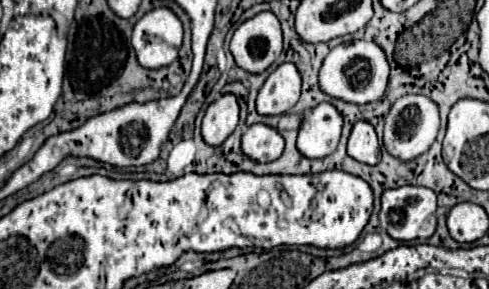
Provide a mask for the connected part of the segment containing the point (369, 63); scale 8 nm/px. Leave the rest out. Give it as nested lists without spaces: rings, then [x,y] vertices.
[[[357,39],[351,43],[341,43],[337,45],[323,61],[321,71],[319,71],[319,85],[321,89],[335,97],[335,99],[343,99],[349,103],[371,103],[383,97],[385,89],[387,89],[387,81],[389,81],[389,63],[385,57],[385,51],[375,43],[375,41],[365,41],[365,39]]]

